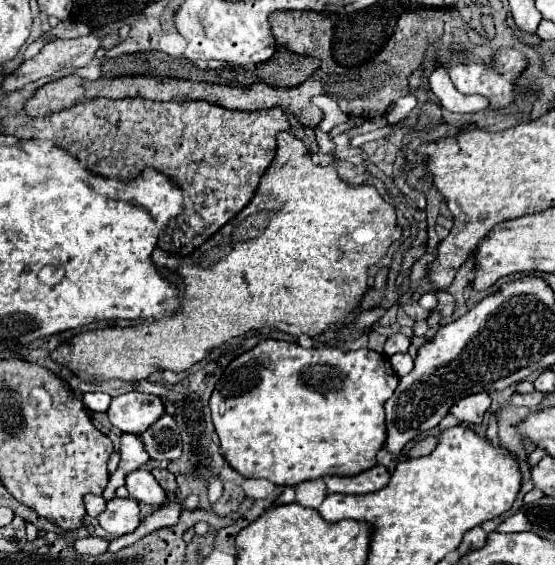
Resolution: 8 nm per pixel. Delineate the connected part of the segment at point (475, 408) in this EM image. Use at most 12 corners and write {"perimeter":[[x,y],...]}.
{"perimeter":[[487,393],[459,399],[449,409],[459,423],[481,423],[491,397]]}

